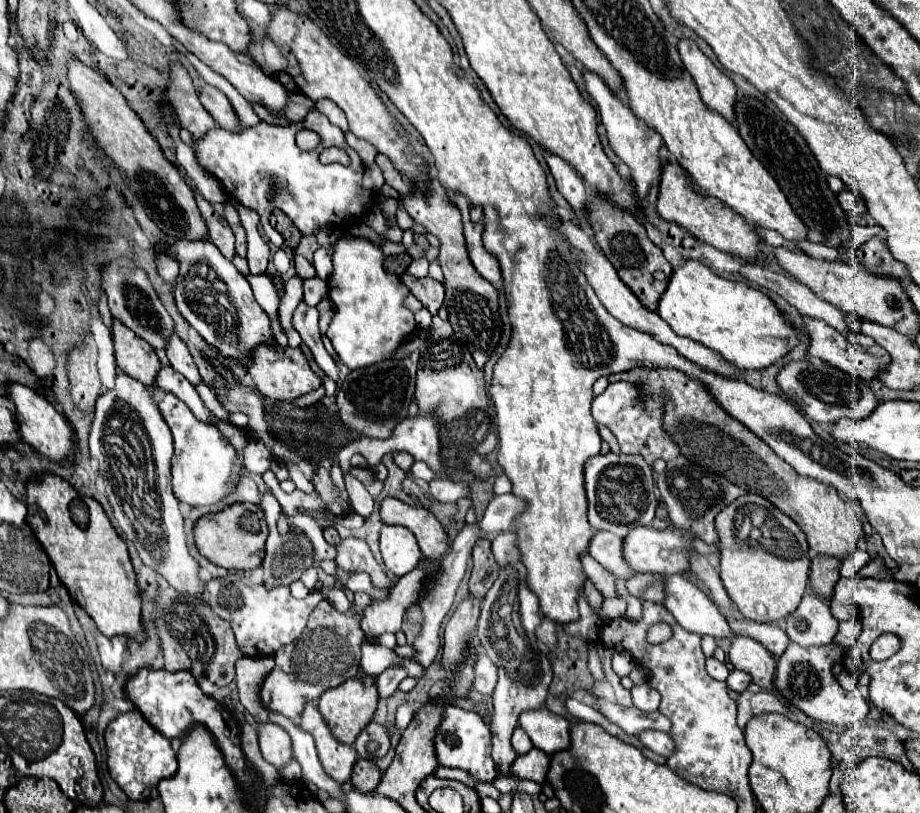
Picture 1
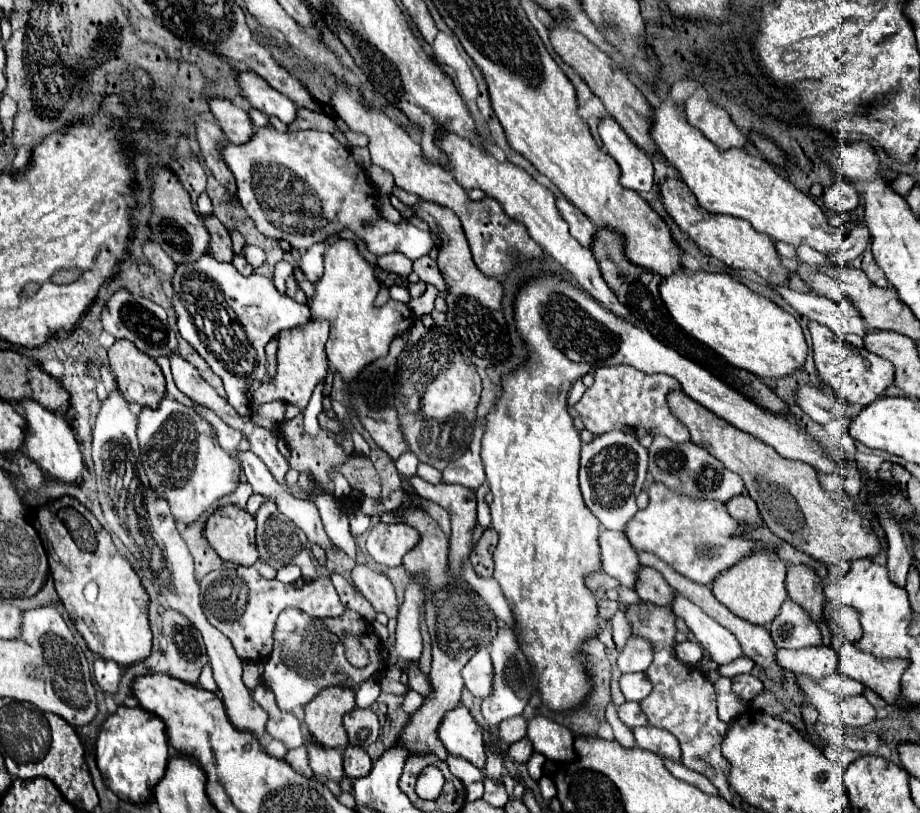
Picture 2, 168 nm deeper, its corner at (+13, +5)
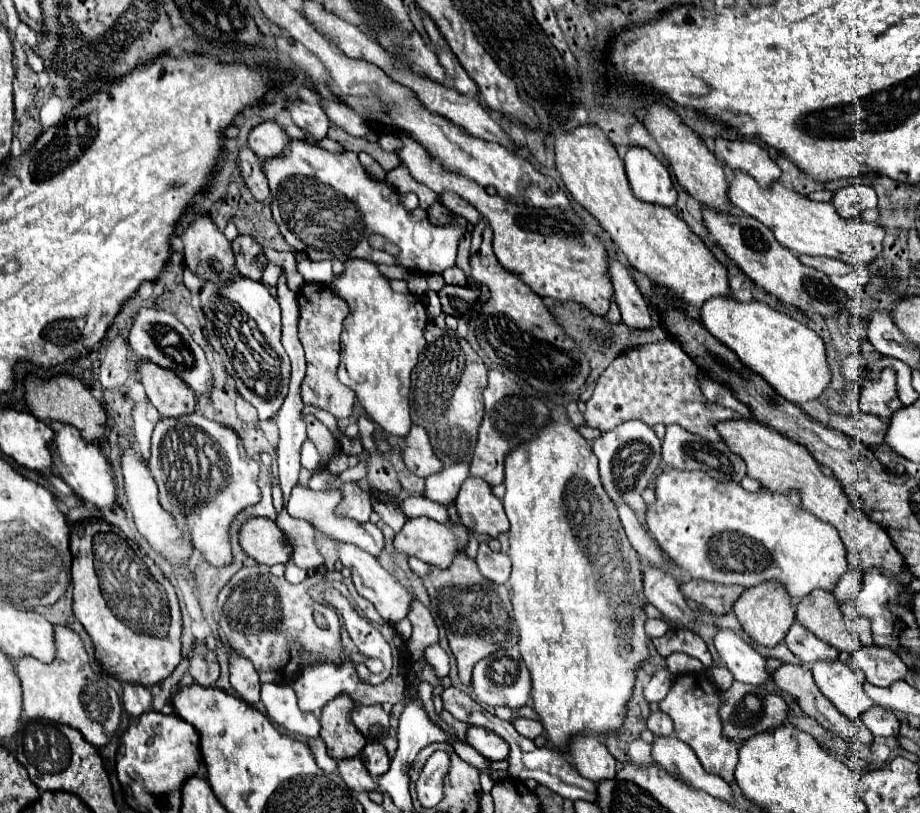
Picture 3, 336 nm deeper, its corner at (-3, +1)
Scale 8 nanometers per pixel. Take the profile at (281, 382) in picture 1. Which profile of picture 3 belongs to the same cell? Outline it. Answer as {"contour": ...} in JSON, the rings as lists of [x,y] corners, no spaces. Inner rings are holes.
{"contour":[[[304,284],[298,292],[300,304],[300,328],[298,338],[308,352],[308,372],[302,382],[302,400],[304,404],[322,408],[336,418],[348,418],[354,406],[352,390],[338,380],[340,364],[340,332],[344,318],[348,316],[348,306],[342,298],[332,296],[332,290],[324,284]]]}

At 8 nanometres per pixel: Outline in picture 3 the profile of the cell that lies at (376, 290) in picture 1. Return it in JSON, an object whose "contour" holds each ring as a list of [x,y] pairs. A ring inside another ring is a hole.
{"contour":[[[346,260],[344,272],[336,276],[330,290],[346,300],[350,308],[341,334],[339,380],[356,392],[358,402],[372,422],[398,438],[406,436],[412,426],[410,372],[426,344],[424,328],[428,324],[428,314],[424,304],[418,302],[416,296],[394,294],[388,278],[368,260]]]}

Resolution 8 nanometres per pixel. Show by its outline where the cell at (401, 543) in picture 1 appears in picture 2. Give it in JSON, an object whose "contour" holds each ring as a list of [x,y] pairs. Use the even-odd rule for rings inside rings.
{"contour":[[[378,522],[366,540],[366,550],[378,564],[392,568],[392,566],[400,566],[402,556],[410,552],[418,542],[420,542],[420,534],[416,532],[416,528],[408,524]]]}

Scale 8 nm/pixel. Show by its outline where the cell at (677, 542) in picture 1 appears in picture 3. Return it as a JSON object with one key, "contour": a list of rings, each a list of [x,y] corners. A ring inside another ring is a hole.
{"contour":[[[668,470],[664,474],[660,474],[656,478],[656,504],[650,506],[648,514],[646,514],[646,526],[650,530],[650,534],[654,536],[654,540],[658,542],[658,546],[670,556],[670,560],[674,560],[674,564],[680,566],[680,570],[684,570],[690,578],[694,580],[704,580],[704,582],[714,582],[714,584],[724,584],[724,586],[736,586],[742,584],[744,588],[748,586],[756,586],[760,582],[766,580],[778,580],[784,584],[784,588],[790,592],[790,596],[794,596],[796,600],[804,598],[806,594],[810,594],[814,588],[826,588],[826,590],[834,590],[838,578],[848,570],[848,562],[846,562],[846,550],[844,544],[836,532],[834,526],[814,518],[812,514],[804,512],[800,508],[800,498],[792,492],[792,494],[772,494],[766,490],[758,490],[758,492],[746,492],[740,484],[736,482],[728,482],[728,484],[720,484],[714,478],[710,478],[706,472],[678,472],[678,470]]]}

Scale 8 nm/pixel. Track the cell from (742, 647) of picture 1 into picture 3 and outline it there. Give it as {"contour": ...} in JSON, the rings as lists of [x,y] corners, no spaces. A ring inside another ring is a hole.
{"contour":[[[734,682],[730,690],[720,694],[720,700],[722,700],[720,718],[724,724],[724,736],[728,736],[738,744],[748,740],[750,736],[756,736],[760,732],[772,730],[774,726],[780,726],[788,712],[788,706],[780,694],[774,694],[764,686],[750,686],[742,682]]]}

